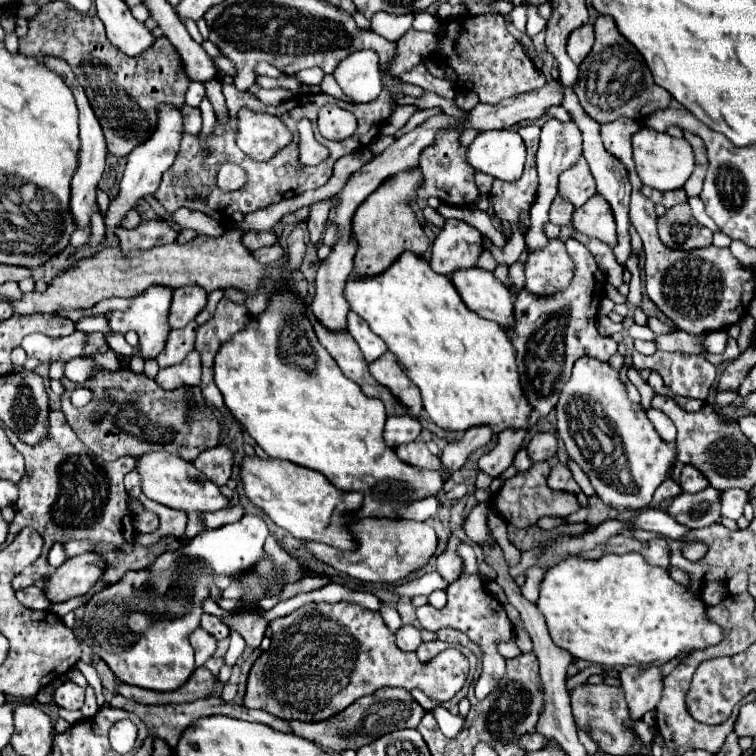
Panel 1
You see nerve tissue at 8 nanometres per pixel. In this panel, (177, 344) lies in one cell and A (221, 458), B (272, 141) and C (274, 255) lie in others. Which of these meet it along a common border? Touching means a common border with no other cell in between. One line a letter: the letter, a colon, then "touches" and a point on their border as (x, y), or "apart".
A: apart
B: apart
C: apart

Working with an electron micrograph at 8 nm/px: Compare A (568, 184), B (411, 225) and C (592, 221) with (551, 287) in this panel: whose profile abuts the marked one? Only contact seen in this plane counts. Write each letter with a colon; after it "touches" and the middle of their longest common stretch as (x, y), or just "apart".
A: apart
B: apart
C: apart

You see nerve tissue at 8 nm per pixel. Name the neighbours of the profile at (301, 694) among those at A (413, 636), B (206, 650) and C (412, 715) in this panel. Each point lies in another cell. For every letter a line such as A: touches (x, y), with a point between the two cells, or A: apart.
A: touches (400, 647)
B: apart
C: touches (349, 705)

